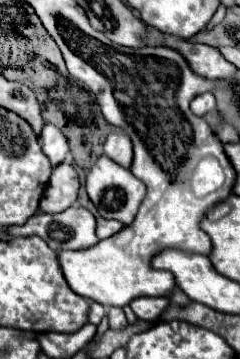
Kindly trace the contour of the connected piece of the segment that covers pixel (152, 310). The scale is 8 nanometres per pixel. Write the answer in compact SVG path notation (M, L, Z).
M139 297L131 303L133 313L143 321L157 321L161 313L171 305L167 297Z

